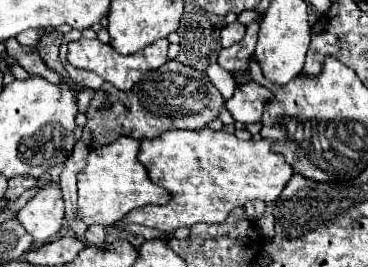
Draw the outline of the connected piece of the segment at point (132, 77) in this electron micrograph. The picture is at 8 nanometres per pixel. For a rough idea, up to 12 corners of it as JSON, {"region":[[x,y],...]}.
{"region":[[156,40],[130,56],[110,44],[68,42],[68,62],[130,90],[160,68],[168,40]]}

